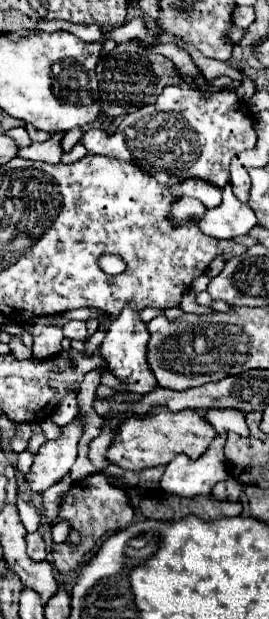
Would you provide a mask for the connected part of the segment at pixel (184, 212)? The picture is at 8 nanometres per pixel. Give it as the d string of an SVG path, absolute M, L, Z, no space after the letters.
M180 196L178 200L174 200L172 204L170 204L170 214L172 214L172 218L174 218L174 222L178 222L178 220L186 220L186 218L190 218L190 216L200 216L200 214L204 214L204 204L200 202L200 200L196 200L196 198L188 198L188 196Z

